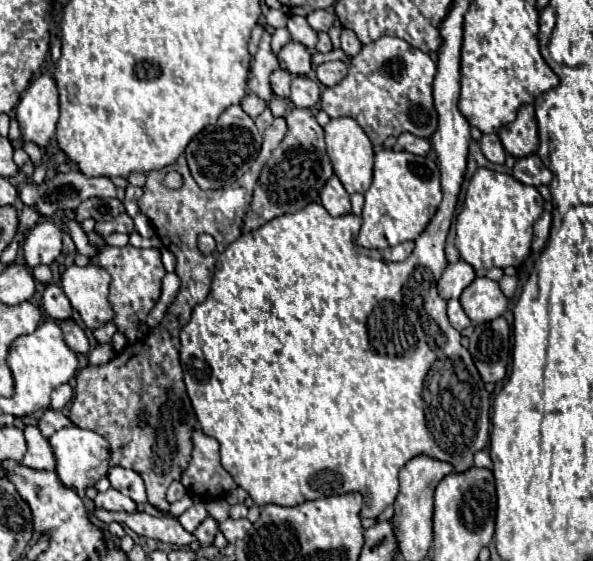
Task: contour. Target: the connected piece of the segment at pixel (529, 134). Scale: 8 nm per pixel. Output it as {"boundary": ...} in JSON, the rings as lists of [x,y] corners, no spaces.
{"boundary":[[[521,105],[515,121],[499,129],[499,137],[503,147],[507,143],[507,153],[511,153],[513,157],[527,157],[535,153],[539,147],[539,137],[533,105]]]}

